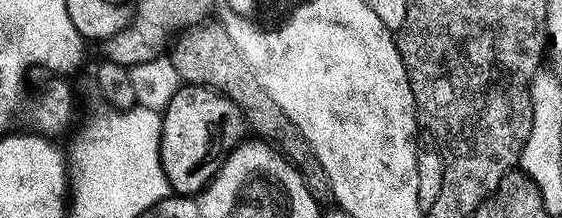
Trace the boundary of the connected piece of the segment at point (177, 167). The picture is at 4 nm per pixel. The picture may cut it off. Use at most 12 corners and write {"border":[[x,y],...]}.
{"border":[[181,85],[162,112],[160,165],[177,196],[218,170],[212,146],[245,138],[234,101]]}

